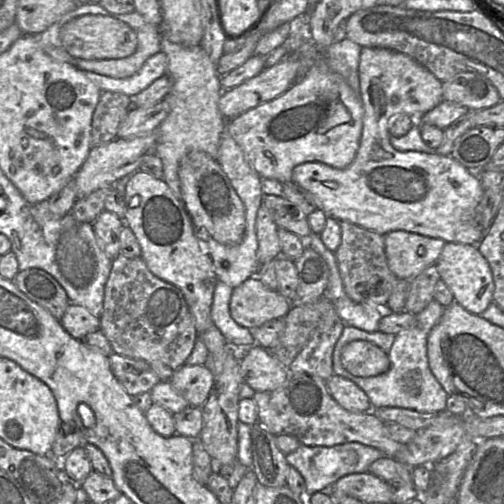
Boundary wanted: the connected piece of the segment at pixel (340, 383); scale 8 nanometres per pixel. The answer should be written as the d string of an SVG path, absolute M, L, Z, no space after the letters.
M333 374L326 385L333 399L345 410L353 413L367 413L373 410L365 392L354 382Z

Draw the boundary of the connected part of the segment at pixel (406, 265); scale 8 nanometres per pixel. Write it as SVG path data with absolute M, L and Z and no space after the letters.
M406 231L384 235L385 254L391 272L398 279L411 280L431 265L435 265L446 242Z

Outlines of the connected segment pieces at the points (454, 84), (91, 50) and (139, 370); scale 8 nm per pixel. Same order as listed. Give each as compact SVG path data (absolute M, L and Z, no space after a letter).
M461 72L442 82L443 101L457 103L469 110L490 108L502 101L497 89L477 72Z
M85 14L65 23L60 29L60 40L65 51L75 59L119 59L132 55L137 49L135 31L123 21L99 14Z
M117 353L108 356L112 373L130 396L150 392L161 380L150 365Z

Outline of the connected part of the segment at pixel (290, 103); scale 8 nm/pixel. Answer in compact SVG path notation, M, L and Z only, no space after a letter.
M321 55L308 72L281 96L227 120L227 131L242 149L251 167L261 178L280 183L292 181L292 170L306 162L320 162L335 169L345 169L354 161L363 128L361 99L342 76L328 66Z

